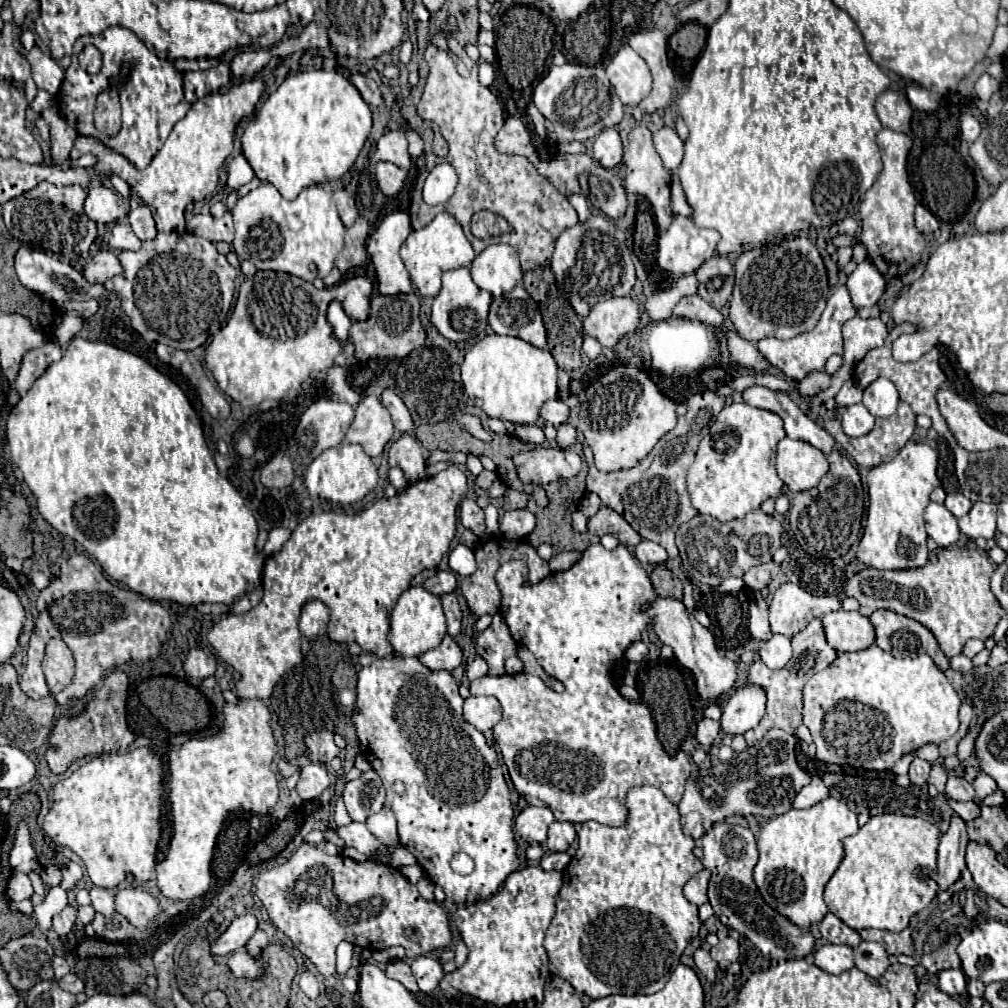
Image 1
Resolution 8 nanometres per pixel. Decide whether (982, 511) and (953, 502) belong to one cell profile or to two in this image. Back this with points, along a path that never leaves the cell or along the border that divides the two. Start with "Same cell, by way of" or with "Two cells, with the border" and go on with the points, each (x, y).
Two cells, with the border (958, 519), (962, 518), (963, 516), (966, 516), (971, 511), (971, 508), (973, 507), (974, 503)

